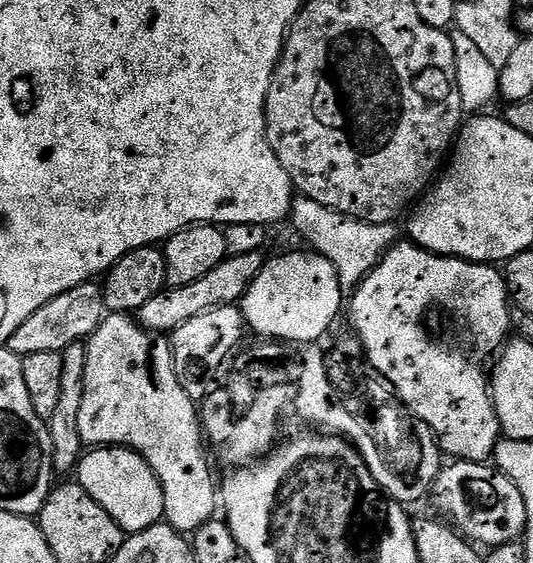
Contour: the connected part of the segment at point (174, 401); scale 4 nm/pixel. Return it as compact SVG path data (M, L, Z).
M109 313L99 325L99 329L94 335L90 335L85 349L87 353L87 369L85 370L85 380L83 381L83 406L79 409L79 437L86 448L96 449L99 447L128 447L130 451L136 451L151 465L155 477L161 483L161 488L165 494L165 514L164 522L170 527L182 533L192 533L199 530L208 519L214 518L219 511L219 487L215 482L213 484L213 471L209 468L209 459L205 456L207 452L207 443L203 438L203 423L197 419L198 404L183 393L183 385L179 385L179 377L175 377L175 361L169 348L169 340L164 334L146 331L140 323L134 321L125 313Z

